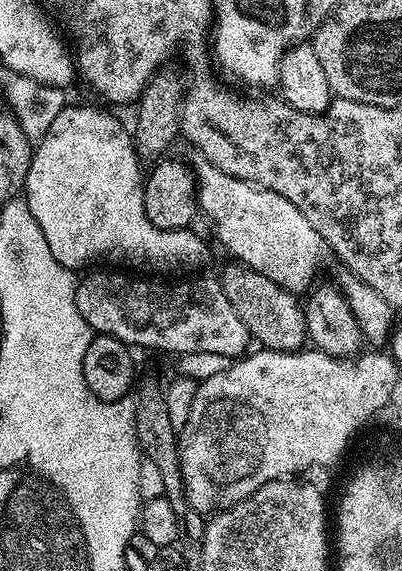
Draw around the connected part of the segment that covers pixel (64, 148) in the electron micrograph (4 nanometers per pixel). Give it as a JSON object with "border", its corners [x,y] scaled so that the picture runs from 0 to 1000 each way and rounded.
{"border":[[[174,180],[137,207],[137,214],[127,214],[127,228],[117,228],[117,235],[85,257],[82,275],[77,277],[77,298],[67,298],[67,319],[57,331],[57,349],[67,354],[67,361],[77,368],[80,380],[87,389],[97,389],[97,403],[107,403],[107,417],[117,417],[117,431],[127,431],[127,445],[142,457],[174,473],[194,473],[209,462],[221,462],[229,455],[251,455],[259,448],[271,448],[281,441],[281,448],[291,455],[311,455],[321,448],[318,468],[331,473],[358,473],[371,480],[391,480],[403,469],[403,478],[430,480],[443,469],[450,480],[490,480],[502,475],[500,469],[520,455],[520,434],[510,429],[510,420],[500,413],[488,413],[480,403],[470,399],[448,399],[445,403],[396,403],[376,389],[376,382],[366,382],[366,368],[356,361],[356,292],[353,282],[343,278],[341,266],[326,243],[326,231],[318,222],[313,226],[286,205],[271,196],[259,196],[251,189],[219,189],[211,182]]]}

